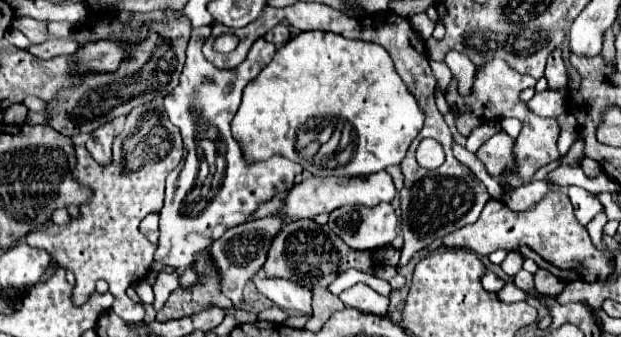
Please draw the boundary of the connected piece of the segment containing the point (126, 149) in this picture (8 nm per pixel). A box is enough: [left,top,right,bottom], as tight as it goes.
[26,103,182,321]

